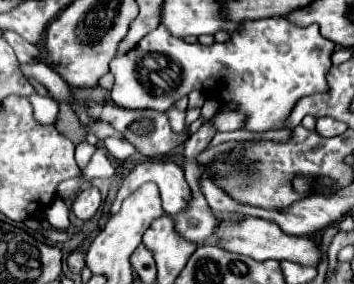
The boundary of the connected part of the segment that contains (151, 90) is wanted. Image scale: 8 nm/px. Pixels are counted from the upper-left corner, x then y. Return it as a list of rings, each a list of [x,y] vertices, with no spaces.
[[[271,17],[271,19],[259,19],[259,21],[245,21],[243,29],[231,33],[231,39],[229,39],[227,43],[213,43],[213,45],[209,45],[209,47],[207,47],[207,45],[201,45],[201,43],[193,43],[193,45],[191,45],[191,43],[185,43],[181,37],[173,37],[173,35],[169,33],[169,29],[165,29],[163,25],[159,25],[157,29],[153,29],[151,33],[147,33],[147,35],[137,43],[137,47],[131,49],[131,53],[127,53],[127,55],[123,55],[123,57],[115,57],[115,59],[111,61],[111,73],[115,75],[115,83],[113,83],[113,89],[111,89],[111,101],[113,101],[113,105],[123,107],[123,109],[157,109],[157,111],[167,111],[177,99],[181,99],[183,95],[189,95],[191,91],[199,89],[199,91],[207,93],[209,97],[213,97],[213,99],[217,99],[217,101],[235,101],[235,103],[239,105],[237,111],[241,111],[241,113],[247,115],[247,125],[245,125],[245,129],[249,129],[249,131],[281,129],[283,121],[289,117],[289,113],[291,113],[291,109],[293,109],[293,105],[295,105],[297,99],[301,99],[301,97],[305,97],[305,95],[313,95],[313,93],[323,93],[323,91],[327,91],[325,73],[327,73],[329,67],[331,67],[331,53],[333,53],[333,49],[335,49],[335,43],[329,41],[329,39],[323,39],[321,33],[319,33],[319,29],[317,29],[317,25],[299,27],[299,25],[291,23],[287,17],[277,17],[277,19]]]

